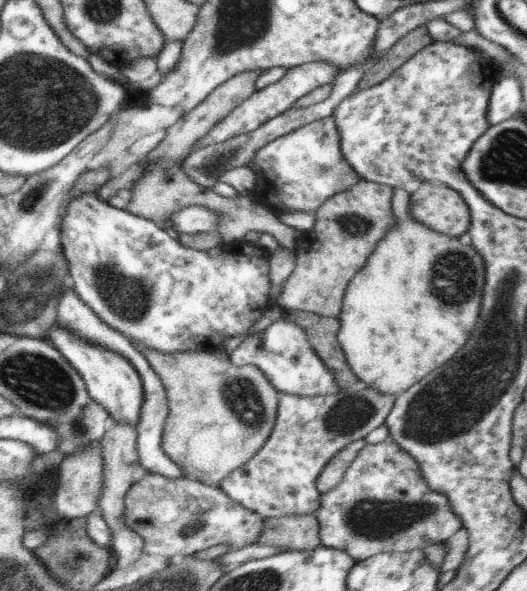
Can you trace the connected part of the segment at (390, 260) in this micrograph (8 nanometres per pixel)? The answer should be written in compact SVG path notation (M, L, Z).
M406 186L404 188L395 189L392 198L393 221L395 225L388 230L388 234L381 239L381 247L377 247L377 251L373 251L373 259L369 259L369 267L365 267L365 271L361 271L361 275L357 275L357 279L353 279L353 287L349 287L349 295L345 297L345 315L340 315L340 343L343 345L344 352L348 357L348 363L352 367L352 371L356 373L358 380L365 382L368 387L375 388L376 391L384 394L396 396L404 394L409 387L413 387L417 381L435 371L437 367L441 367L443 363L447 363L467 341L469 333L473 331L477 317L479 317L479 303L481 303L481 293L483 293L483 277L485 277L485 269L483 269L483 256L475 247L461 245L455 236L446 235L444 232L433 231L429 229L429 225L425 225L421 221L415 219L415 215L411 213L412 206L412 188Z

